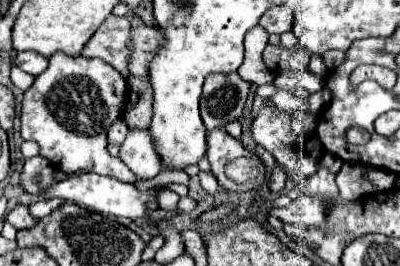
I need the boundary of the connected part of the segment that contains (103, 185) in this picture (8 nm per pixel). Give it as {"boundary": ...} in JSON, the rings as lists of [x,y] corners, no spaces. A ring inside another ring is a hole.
{"boundary":[[[81,173],[81,175],[73,175],[69,179],[65,179],[65,181],[53,183],[51,187],[41,191],[41,197],[45,197],[45,199],[61,197],[65,201],[73,201],[79,207],[85,207],[85,209],[95,211],[95,213],[103,213],[107,217],[139,219],[139,217],[149,217],[149,213],[145,211],[145,203],[149,199],[155,199],[157,193],[155,191],[139,191],[131,183],[123,183],[119,179],[109,179],[109,177],[93,175],[93,173]]]}

